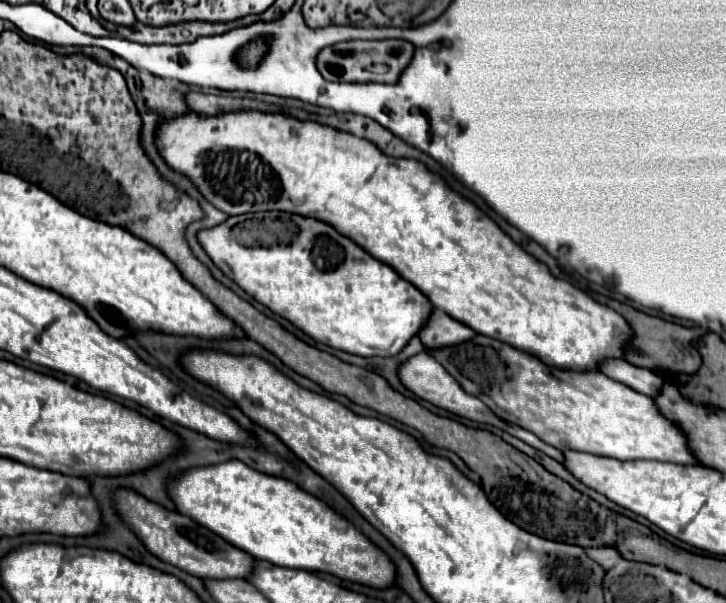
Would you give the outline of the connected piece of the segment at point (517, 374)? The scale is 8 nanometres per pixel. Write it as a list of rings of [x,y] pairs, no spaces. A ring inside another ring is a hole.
[[[477,334],[471,342],[451,346],[445,350],[427,350],[443,368],[469,392],[481,398],[499,418],[519,424],[543,442],[563,450],[589,452],[595,456],[617,458],[617,460],[661,460],[675,464],[701,464],[689,448],[687,434],[669,418],[665,418],[653,404],[653,398],[637,394],[633,388],[607,378],[601,372],[565,372],[545,366],[539,358],[525,354],[513,346],[505,346],[493,338]]]

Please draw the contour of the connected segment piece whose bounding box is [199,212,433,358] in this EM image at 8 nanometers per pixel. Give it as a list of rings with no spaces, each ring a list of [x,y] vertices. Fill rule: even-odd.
[[[255,212],[231,216],[213,230],[201,230],[199,242],[211,260],[257,302],[287,318],[313,340],[357,356],[397,356],[433,314],[433,304],[391,266],[375,260],[333,226],[291,212]]]

